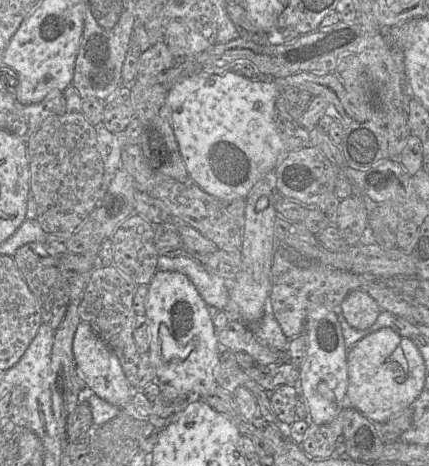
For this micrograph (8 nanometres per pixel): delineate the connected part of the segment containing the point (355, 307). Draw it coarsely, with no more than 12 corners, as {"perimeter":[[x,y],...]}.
{"perimeter":[[363,290],[349,292],[340,309],[357,330],[370,328],[381,312]]}

